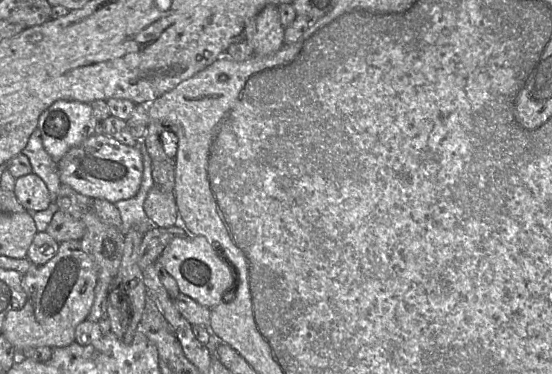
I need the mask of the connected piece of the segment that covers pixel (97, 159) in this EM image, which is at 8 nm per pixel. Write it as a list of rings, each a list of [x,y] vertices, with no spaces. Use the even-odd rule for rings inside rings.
[[[95,133],[85,139],[79,146],[71,148],[57,162],[57,166],[62,184],[69,185],[82,195],[93,199],[105,199],[111,203],[134,197],[140,189],[143,175],[143,157],[139,148],[122,144],[104,133]]]

